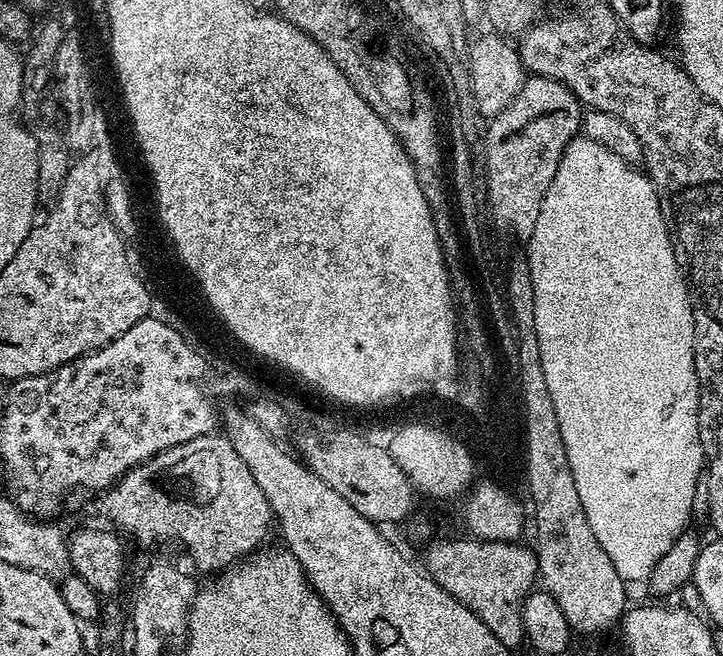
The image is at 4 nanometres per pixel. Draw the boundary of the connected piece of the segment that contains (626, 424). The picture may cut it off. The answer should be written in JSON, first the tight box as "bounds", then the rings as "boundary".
{"bounds":[526,138,706,582],"boundary":[[[577,138],[568,143],[554,182],[546,190],[542,210],[538,210],[538,222],[534,234],[526,242],[526,255],[530,278],[534,282],[534,326],[537,328],[542,369],[546,376],[547,389],[550,390],[554,404],[584,404],[584,422],[580,434],[576,436],[576,458],[568,460],[574,474],[574,486],[578,486],[578,498],[582,498],[582,510],[586,510],[586,522],[594,530],[594,538],[610,554],[614,570],[626,582],[642,581],[648,578],[655,564],[689,527],[688,515],[692,512],[692,503],[696,500],[696,483],[701,483],[702,469],[706,461],[698,434],[698,410],[700,409],[700,383],[694,370],[694,318],[692,303],[688,297],[688,283],[684,281],[676,255],[672,249],[672,239],[668,237],[668,227],[659,203],[640,204],[636,196],[620,197],[620,188],[616,185],[615,163],[599,164],[595,156],[604,156],[603,145],[587,138]]]}

